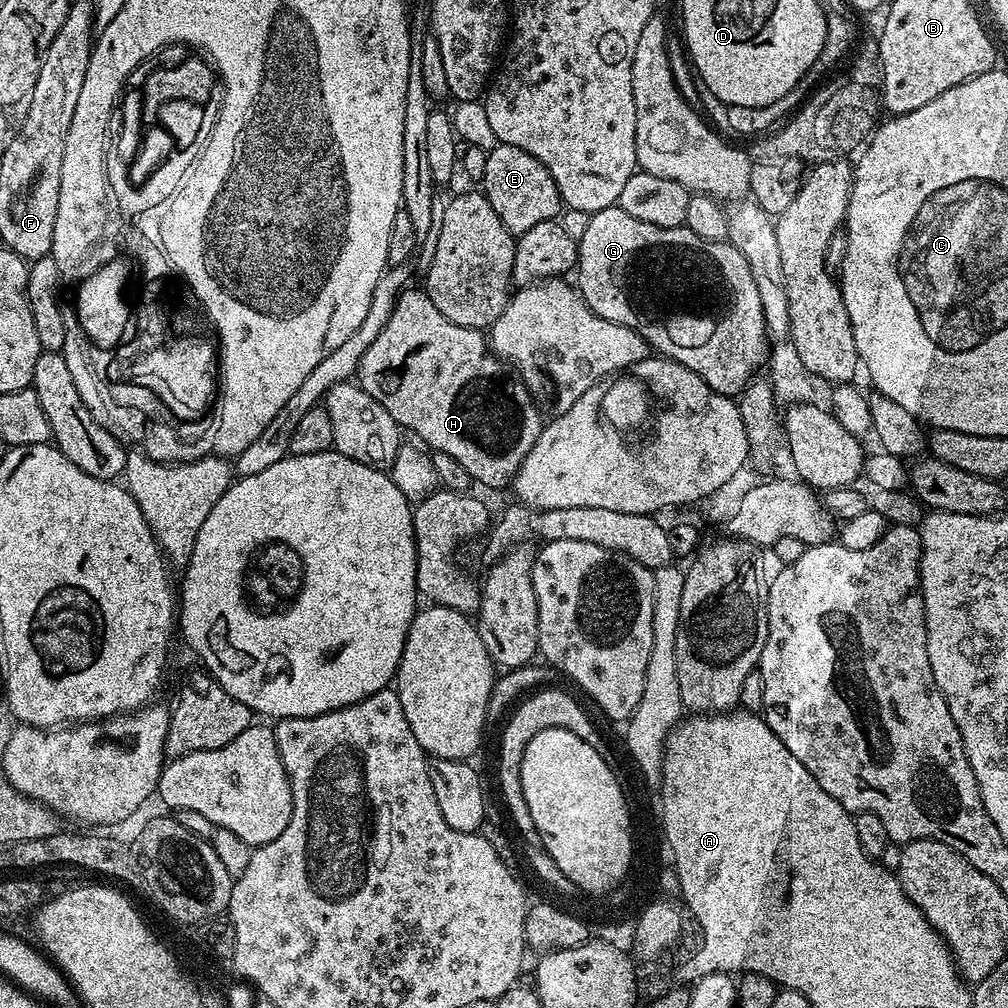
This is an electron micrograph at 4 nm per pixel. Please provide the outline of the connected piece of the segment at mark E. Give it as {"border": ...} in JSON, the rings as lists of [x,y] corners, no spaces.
{"border":[[[497,143],[488,152],[482,191],[490,206],[494,206],[494,214],[502,218],[502,226],[517,238],[530,230],[530,226],[538,226],[538,222],[556,220],[562,211],[558,186],[554,178],[550,178],[550,170],[546,170],[538,158],[526,154],[526,150],[518,150],[518,146]]]}

